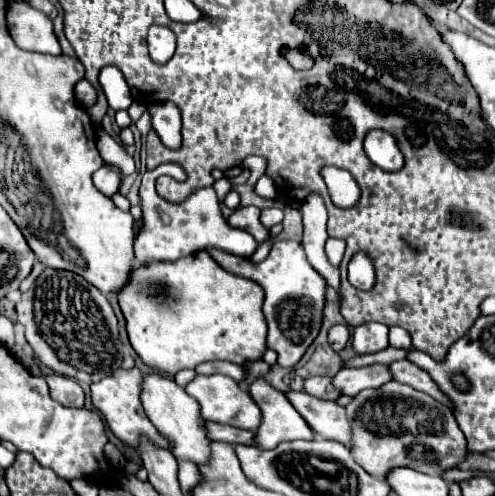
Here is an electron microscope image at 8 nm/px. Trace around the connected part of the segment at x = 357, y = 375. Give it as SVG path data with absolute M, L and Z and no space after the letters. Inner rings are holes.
M374 364L366 368L342 368L334 378L334 388L344 396L354 396L364 388L378 388L390 380L386 364Z

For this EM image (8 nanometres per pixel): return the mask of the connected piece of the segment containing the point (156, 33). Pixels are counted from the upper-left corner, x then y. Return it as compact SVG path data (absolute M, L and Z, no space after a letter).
M152 26L148 30L148 48L150 48L150 58L154 62L168 62L174 54L174 48L176 48L176 36L170 28L166 26Z

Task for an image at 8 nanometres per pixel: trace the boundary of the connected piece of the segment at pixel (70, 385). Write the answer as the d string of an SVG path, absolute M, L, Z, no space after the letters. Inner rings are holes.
M48 374L46 382L50 386L52 400L70 406L70 408L82 408L84 406L84 390L78 386L76 380L62 376L62 374Z

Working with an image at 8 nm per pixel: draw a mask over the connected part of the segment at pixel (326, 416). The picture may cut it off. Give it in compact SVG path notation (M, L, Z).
M288 390L284 394L300 412L300 416L304 416L304 420L310 424L318 438L336 440L342 444L350 442L350 424L342 406L338 406L336 402L318 400L306 392Z

